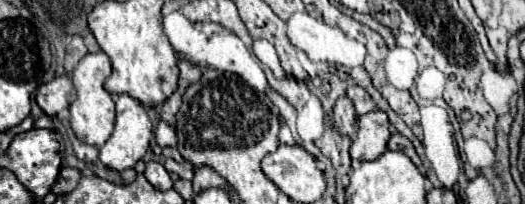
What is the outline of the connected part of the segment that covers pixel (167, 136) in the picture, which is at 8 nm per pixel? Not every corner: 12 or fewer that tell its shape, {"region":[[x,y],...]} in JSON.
{"region":[[161,120],[155,130],[155,140],[161,148],[175,146],[175,130]]}

